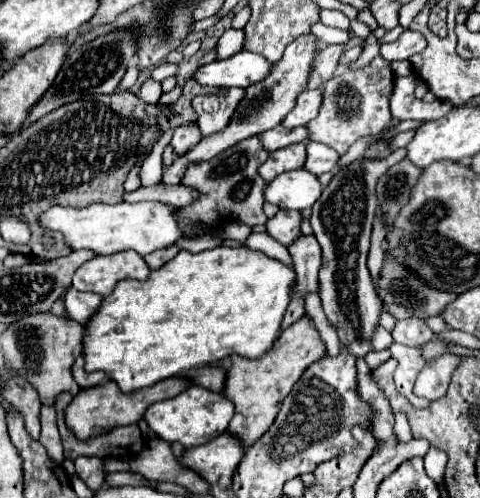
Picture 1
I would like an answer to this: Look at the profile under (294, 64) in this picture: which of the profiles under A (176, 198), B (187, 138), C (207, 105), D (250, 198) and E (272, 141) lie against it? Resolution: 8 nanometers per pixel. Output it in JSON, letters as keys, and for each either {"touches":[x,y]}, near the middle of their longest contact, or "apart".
{"A":{"touches":[170,184]},"B":{"touches":[189,149]},"C":{"touches":[229,118]},"D":{"touches":[216,155]},"E":{"touches":[269,128]}}

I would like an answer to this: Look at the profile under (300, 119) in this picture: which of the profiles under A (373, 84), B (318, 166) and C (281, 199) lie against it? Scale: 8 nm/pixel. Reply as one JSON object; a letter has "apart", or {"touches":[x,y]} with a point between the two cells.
{"A":{"touches":[319,108]},"B":"apart","C":"apart"}

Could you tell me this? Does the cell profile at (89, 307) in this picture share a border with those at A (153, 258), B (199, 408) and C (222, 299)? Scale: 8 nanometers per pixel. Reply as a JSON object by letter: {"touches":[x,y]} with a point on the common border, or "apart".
{"A":"apart","B":"apart","C":{"touches":[94,313]}}

